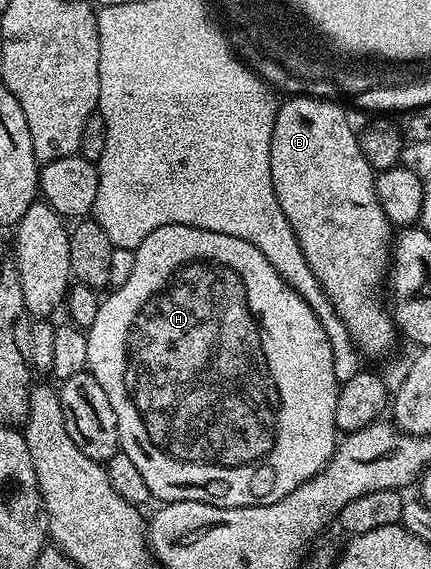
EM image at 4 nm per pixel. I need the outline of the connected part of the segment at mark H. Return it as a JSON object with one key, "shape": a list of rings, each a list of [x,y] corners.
{"shape":[[[164,225],[148,233],[133,255],[134,264],[126,280],[107,299],[105,296],[101,300],[100,313],[96,313],[96,321],[92,321],[86,331],[86,365],[96,381],[100,381],[100,389],[108,393],[108,401],[112,401],[121,454],[128,456],[136,469],[140,469],[144,485],[148,485],[151,496],[158,501],[195,499],[217,507],[259,507],[280,501],[292,489],[299,487],[308,478],[308,473],[321,471],[336,450],[334,410],[340,384],[334,350],[322,322],[282,278],[268,257],[264,257],[254,243],[240,237],[228,237],[224,233],[212,233],[188,225]]]}

